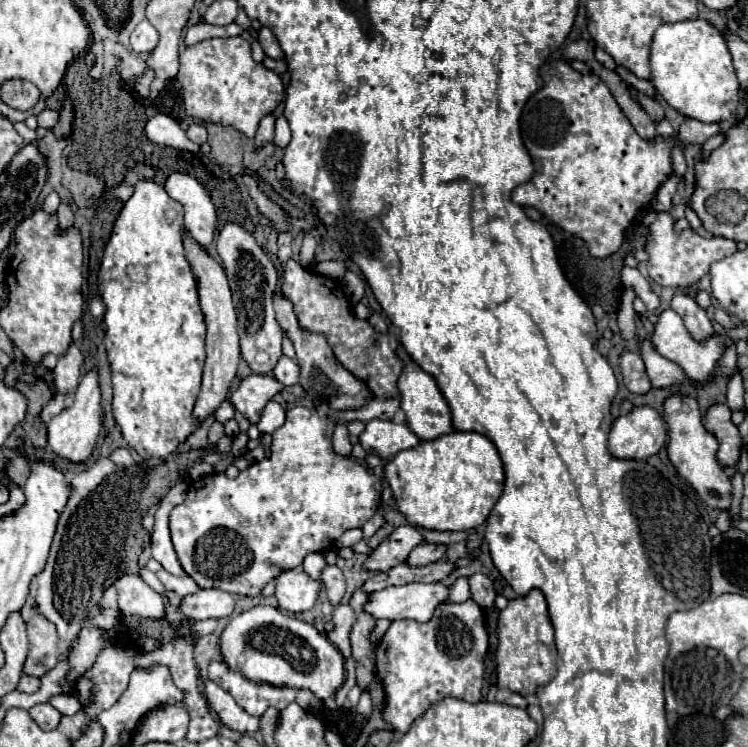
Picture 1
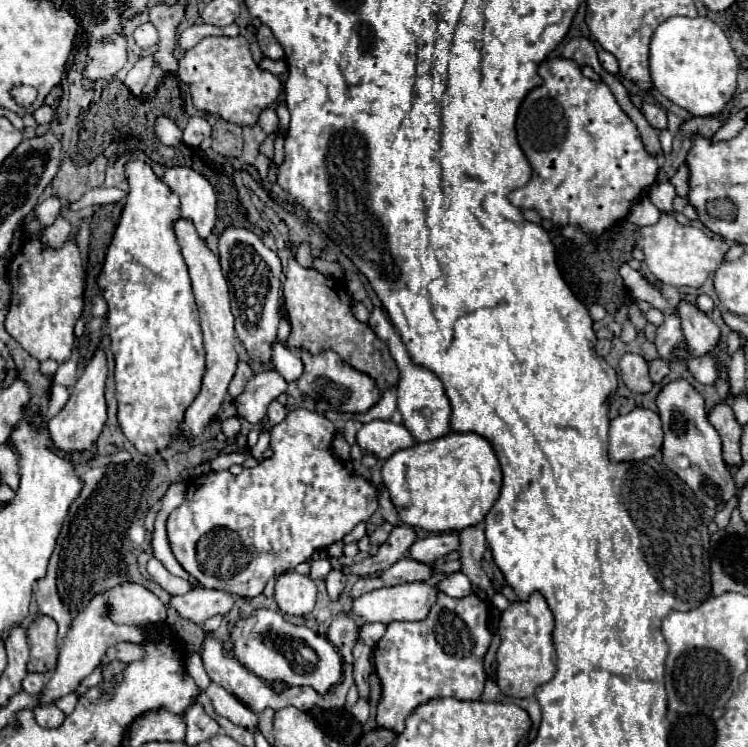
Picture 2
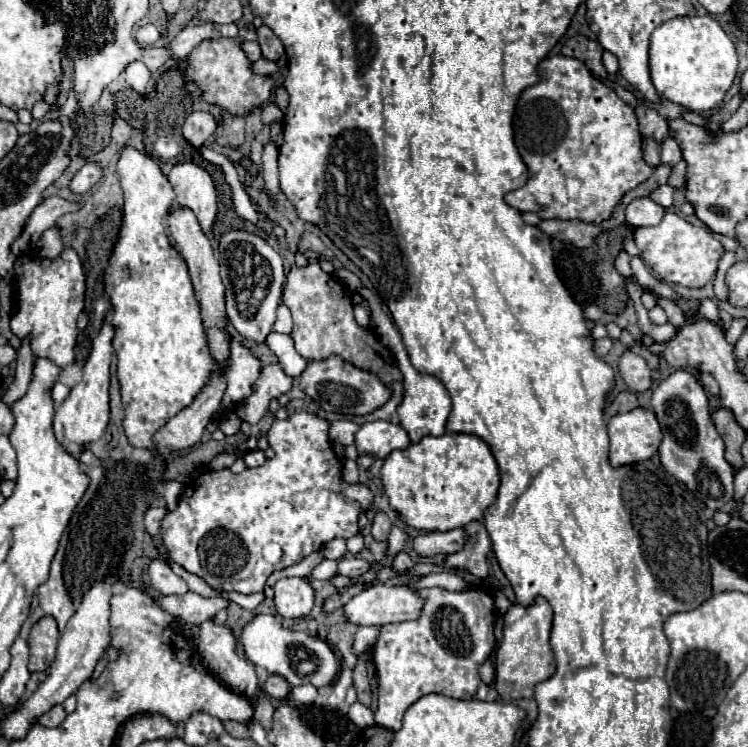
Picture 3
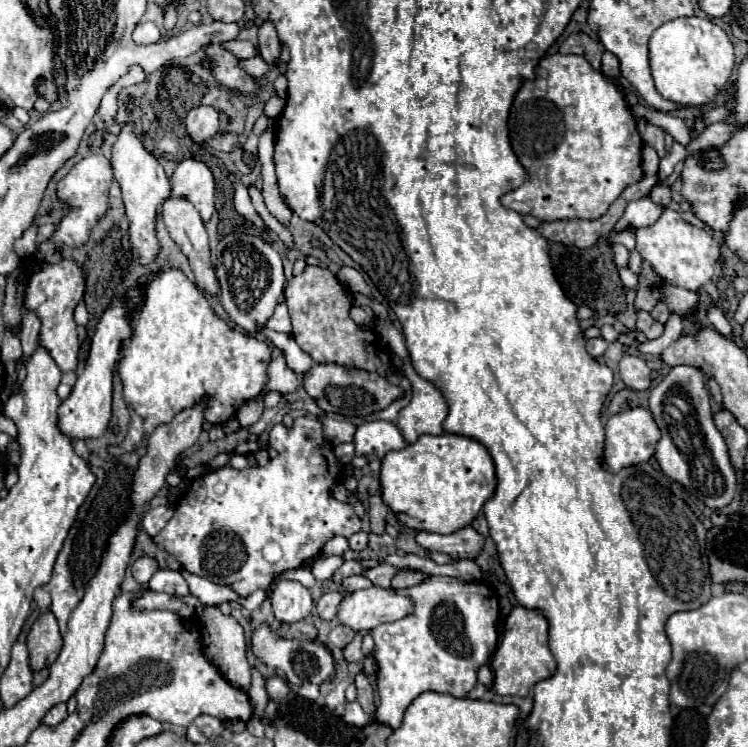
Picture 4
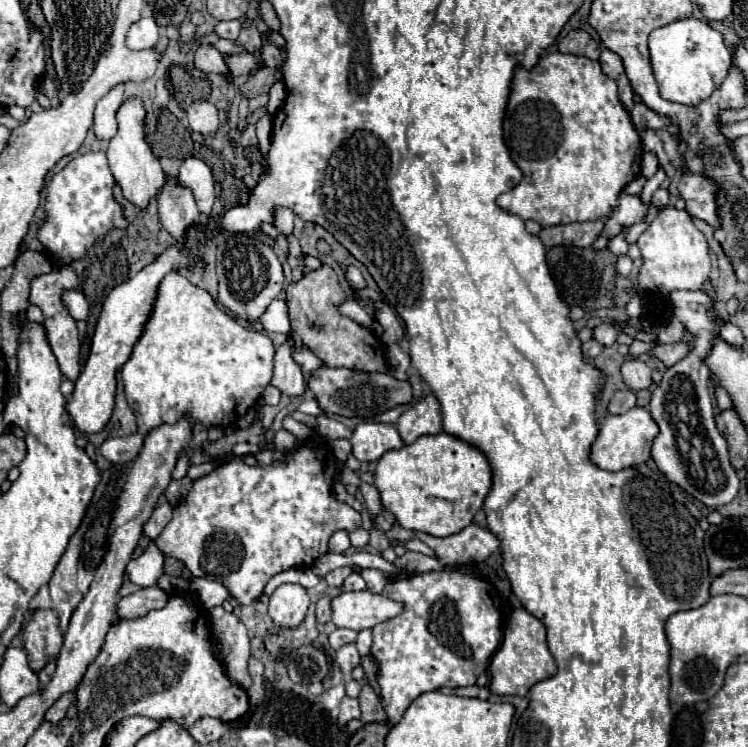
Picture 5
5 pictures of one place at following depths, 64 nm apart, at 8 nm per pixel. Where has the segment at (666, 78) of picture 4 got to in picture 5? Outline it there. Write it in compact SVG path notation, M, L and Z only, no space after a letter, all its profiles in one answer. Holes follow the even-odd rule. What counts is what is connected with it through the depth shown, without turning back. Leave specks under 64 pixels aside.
M682 18L662 28L650 32L648 38L650 60L654 78L660 86L660 96L670 102L696 106L720 88L728 76L732 62L732 52L724 42L724 36L710 24L696 18Z

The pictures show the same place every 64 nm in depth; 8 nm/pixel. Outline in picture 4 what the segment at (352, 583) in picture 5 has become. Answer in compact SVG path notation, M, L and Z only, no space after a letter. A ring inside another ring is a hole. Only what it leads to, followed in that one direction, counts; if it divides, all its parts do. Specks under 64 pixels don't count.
M354 575L345 578L342 581L344 590L353 592L361 589L366 589L372 586L372 583L363 575Z

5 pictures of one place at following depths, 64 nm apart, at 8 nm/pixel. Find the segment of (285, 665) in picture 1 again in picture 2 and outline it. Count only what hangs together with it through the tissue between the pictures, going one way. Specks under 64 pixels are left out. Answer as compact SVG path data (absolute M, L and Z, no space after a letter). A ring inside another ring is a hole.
M258 608L248 618L238 620L230 630L234 658L252 674L266 682L284 682L288 686L312 686L318 694L330 692L342 680L342 656L308 626L288 622L280 612Z

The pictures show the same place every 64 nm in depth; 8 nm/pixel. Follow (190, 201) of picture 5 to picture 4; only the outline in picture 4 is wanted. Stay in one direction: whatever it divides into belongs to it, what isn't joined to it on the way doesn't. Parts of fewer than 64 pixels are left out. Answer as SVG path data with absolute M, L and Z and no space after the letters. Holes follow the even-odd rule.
M170 196L164 204L162 204L162 218L164 218L164 224L172 236L172 240L182 248L182 252L186 254L188 262L190 262L190 268L194 272L194 280L196 280L196 286L200 292L204 292L208 298L212 296L218 296L220 294L220 284L218 284L218 276L216 276L216 270L212 266L212 260L210 260L210 244L208 244L208 234L204 230L204 224L200 220L200 214L196 212L196 208L188 202L188 200L180 200L180 198L174 198Z

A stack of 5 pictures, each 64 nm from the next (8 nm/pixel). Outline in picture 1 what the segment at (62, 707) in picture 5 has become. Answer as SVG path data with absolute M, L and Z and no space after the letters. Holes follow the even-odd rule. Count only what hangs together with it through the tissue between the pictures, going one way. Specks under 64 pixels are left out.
M38 704L34 708L28 710L30 718L42 728L42 730L54 730L60 722L60 712L56 708L52 708L50 704Z

